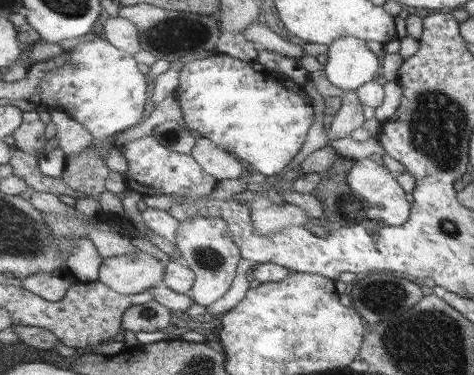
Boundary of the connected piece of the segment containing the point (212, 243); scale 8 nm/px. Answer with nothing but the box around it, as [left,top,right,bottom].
[175,213,243,307]

